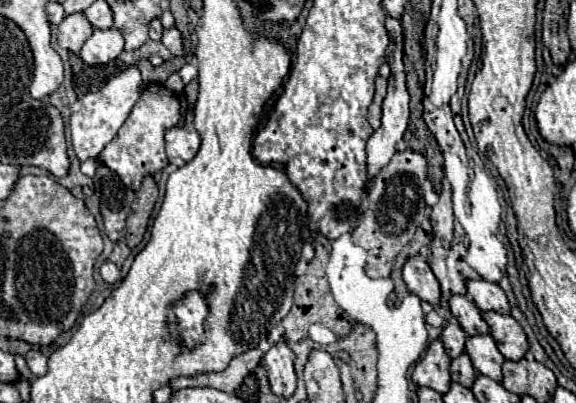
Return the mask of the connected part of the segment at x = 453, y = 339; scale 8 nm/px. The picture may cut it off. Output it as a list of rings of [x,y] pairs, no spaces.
[[[449,322],[449,324],[443,328],[441,342],[445,344],[445,352],[447,352],[451,358],[457,358],[457,356],[463,354],[463,350],[465,350],[467,334],[463,332],[463,328],[461,328],[457,322]]]

